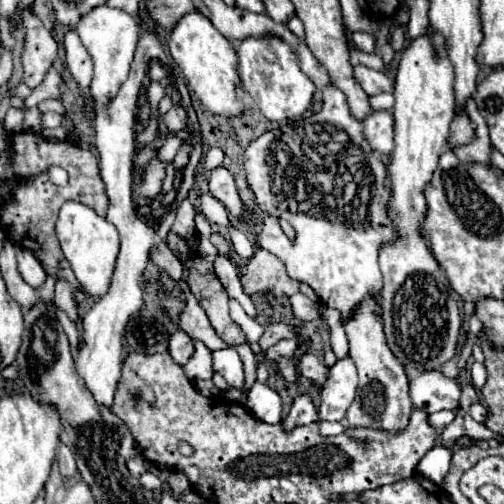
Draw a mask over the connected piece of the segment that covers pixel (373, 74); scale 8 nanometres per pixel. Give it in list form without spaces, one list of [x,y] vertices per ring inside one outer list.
[[[359,65],[355,69],[355,77],[359,81],[359,85],[369,93],[369,95],[379,95],[379,93],[393,93],[395,85],[393,81],[389,81],[387,75],[375,71],[375,69],[369,69],[369,67],[363,67]]]

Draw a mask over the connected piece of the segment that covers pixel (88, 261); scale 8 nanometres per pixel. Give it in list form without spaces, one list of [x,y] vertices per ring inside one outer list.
[[[67,201],[59,211],[57,235],[61,241],[61,249],[65,259],[71,263],[75,277],[83,285],[85,293],[93,297],[103,297],[109,289],[111,275],[115,269],[115,259],[119,253],[119,233],[115,225],[107,223],[103,215],[97,215],[95,209],[87,207],[79,201]]]

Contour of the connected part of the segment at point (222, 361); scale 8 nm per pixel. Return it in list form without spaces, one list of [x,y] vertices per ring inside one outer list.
[[[233,347],[221,349],[213,353],[213,367],[217,373],[221,373],[227,381],[229,387],[237,391],[245,391],[245,373],[243,373],[243,363],[241,357]]]

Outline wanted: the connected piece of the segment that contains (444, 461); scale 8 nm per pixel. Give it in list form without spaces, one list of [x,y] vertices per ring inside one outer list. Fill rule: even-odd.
[[[437,445],[437,449],[431,449],[431,451],[425,453],[425,457],[417,465],[417,471],[425,479],[431,479],[433,483],[439,485],[443,481],[443,477],[447,475],[447,471],[449,471],[451,455],[453,455],[453,449],[445,449],[445,447]]]

